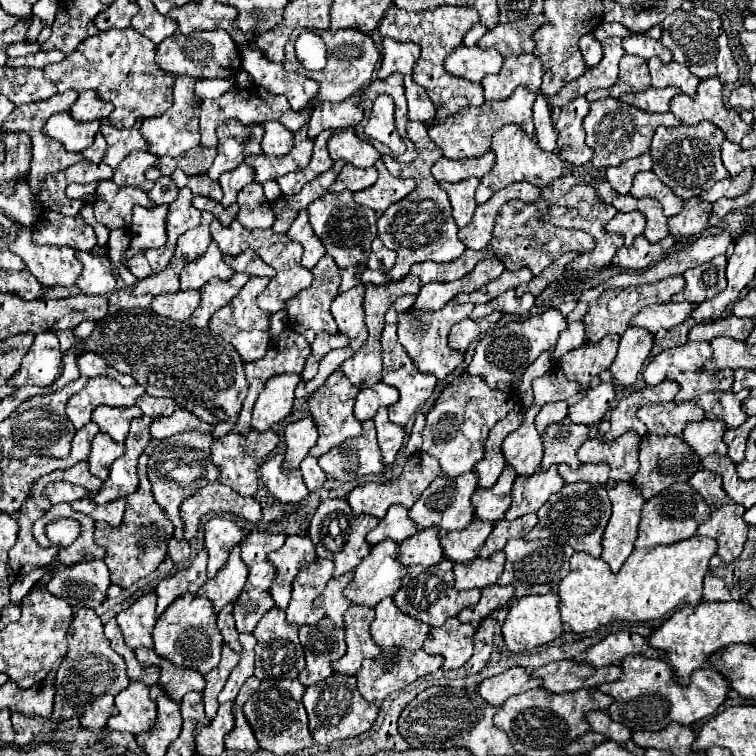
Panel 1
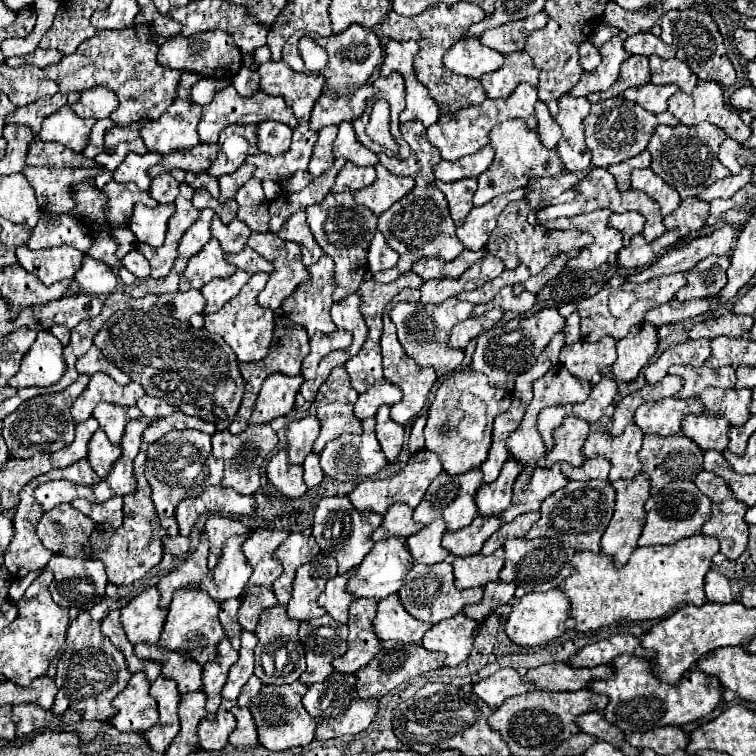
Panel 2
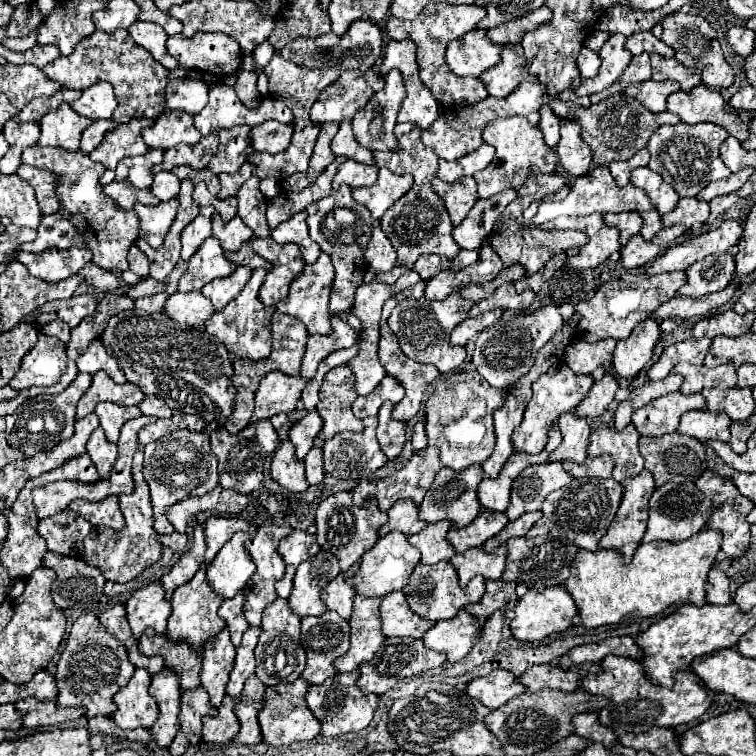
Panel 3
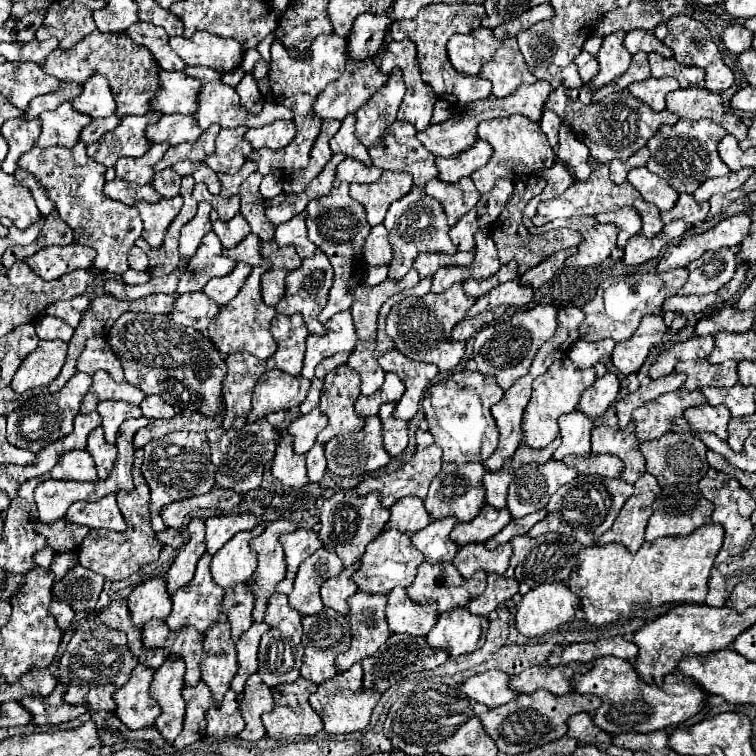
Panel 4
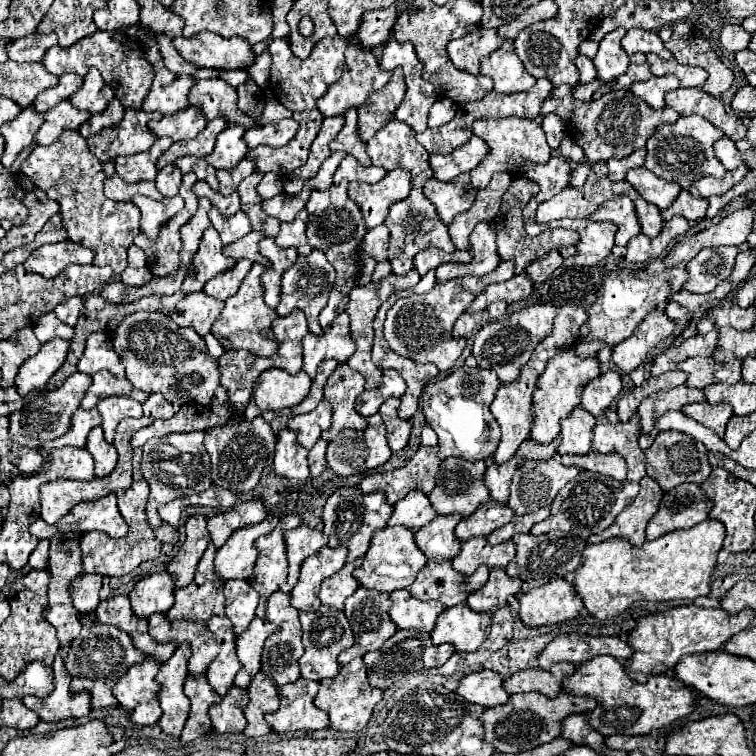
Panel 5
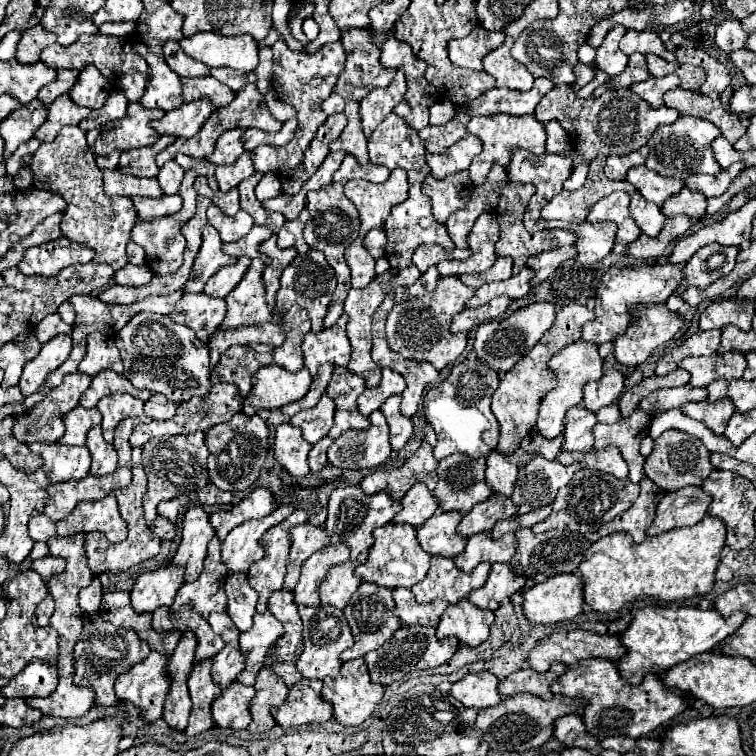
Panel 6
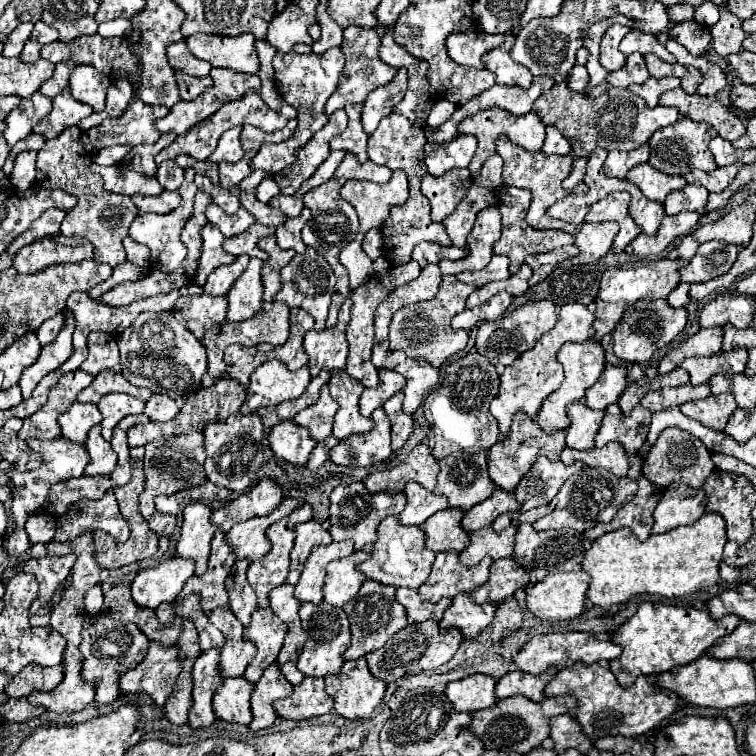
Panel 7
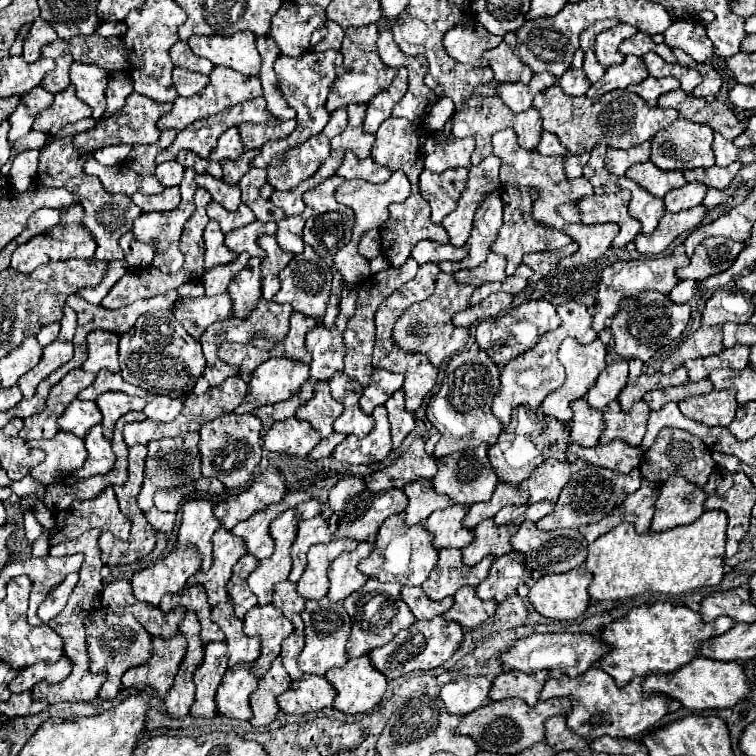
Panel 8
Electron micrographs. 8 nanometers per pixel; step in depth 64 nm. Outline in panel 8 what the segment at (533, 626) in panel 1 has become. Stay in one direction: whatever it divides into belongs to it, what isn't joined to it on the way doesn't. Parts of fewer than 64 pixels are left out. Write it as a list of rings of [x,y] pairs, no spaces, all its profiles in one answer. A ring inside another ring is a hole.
[[[586,566],[562,574],[546,574],[530,588],[530,604],[536,612],[552,620],[574,620],[588,608],[590,574],[584,574]]]

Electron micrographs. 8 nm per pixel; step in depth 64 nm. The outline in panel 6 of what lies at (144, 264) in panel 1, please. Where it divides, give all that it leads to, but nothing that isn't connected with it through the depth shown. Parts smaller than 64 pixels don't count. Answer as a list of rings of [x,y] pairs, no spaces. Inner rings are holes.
[[[128,240],[128,244],[126,244],[126,252],[128,252],[128,262],[130,262],[130,264],[140,266],[140,264],[146,262],[146,252],[144,252],[144,248],[138,246],[136,242]]]

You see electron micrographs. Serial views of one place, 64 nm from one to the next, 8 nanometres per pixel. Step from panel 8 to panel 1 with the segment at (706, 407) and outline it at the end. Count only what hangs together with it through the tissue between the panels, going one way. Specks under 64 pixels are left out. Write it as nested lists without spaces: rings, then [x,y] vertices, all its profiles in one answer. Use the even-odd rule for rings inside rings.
[[[704,418],[700,422],[688,422],[682,432],[682,438],[688,442],[688,446],[692,446],[692,450],[696,450],[700,458],[704,458],[708,454],[728,452],[722,440],[724,432],[726,432],[726,424],[722,420]]]

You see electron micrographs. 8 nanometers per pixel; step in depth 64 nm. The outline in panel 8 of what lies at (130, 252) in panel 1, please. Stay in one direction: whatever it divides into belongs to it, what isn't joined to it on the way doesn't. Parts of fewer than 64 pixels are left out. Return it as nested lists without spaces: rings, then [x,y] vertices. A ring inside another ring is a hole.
[[[172,186],[172,188],[164,188],[162,194],[156,196],[142,196],[142,194],[134,194],[132,202],[136,206],[142,208],[142,212],[164,212],[164,210],[172,210],[180,204],[180,188]]]

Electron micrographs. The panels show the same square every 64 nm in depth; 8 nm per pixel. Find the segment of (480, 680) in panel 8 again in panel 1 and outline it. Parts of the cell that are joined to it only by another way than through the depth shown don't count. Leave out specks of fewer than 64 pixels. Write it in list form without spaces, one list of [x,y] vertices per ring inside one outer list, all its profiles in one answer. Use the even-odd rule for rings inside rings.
[[[516,666],[516,668],[508,668],[502,674],[494,676],[494,678],[486,678],[480,686],[478,686],[478,694],[492,706],[502,706],[510,696],[514,694],[522,694],[526,690],[538,688],[540,682],[536,682],[534,678],[530,678],[530,674]]]

